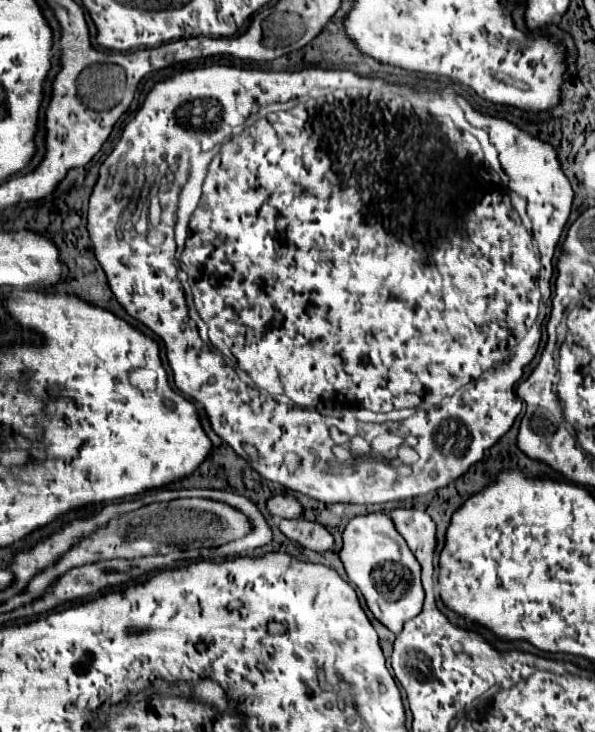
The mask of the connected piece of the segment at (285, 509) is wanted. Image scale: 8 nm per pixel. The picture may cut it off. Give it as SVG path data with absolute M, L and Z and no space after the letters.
M276 495L268 501L268 511L282 519L294 519L304 517L304 507L300 501L296 501L292 495Z

